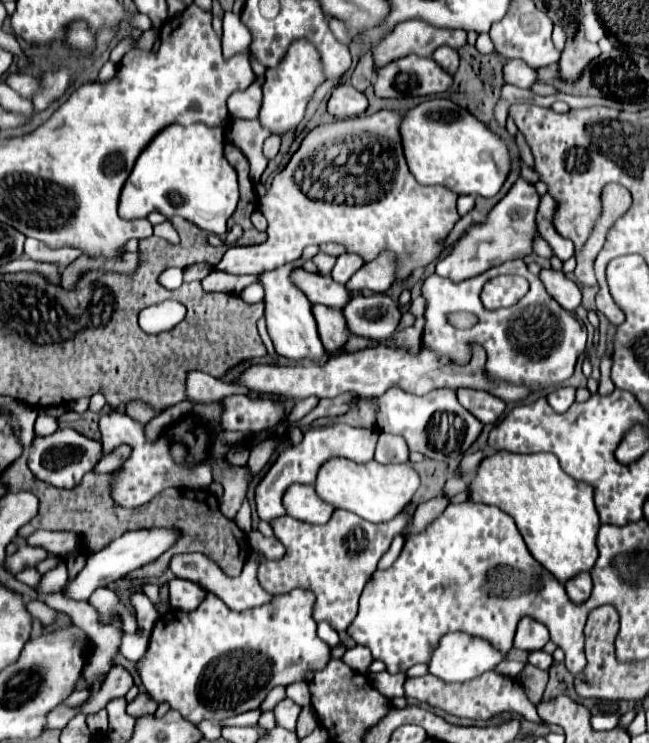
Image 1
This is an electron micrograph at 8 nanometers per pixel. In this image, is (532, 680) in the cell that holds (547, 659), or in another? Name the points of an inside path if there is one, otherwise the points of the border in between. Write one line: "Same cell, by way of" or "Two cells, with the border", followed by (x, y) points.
Two cells, with the border (527, 663), (536, 666), (541, 670), (548, 671)

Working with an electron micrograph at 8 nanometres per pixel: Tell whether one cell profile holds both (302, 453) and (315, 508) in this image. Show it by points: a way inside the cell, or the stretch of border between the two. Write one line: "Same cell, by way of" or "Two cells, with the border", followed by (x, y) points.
Two cells, with the border (288, 515), (288, 510), (285, 508), (284, 505), (285, 492), (287, 492), (287, 490), (293, 484), (296, 483), (314, 485)

